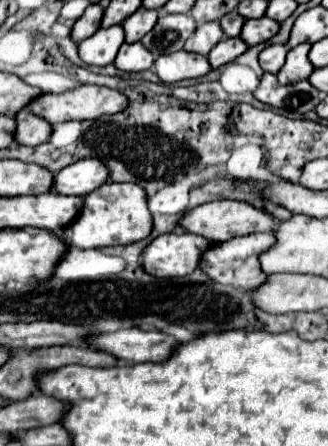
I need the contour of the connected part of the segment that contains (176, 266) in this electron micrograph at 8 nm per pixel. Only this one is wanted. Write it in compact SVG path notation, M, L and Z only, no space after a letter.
M184 230L162 234L144 248L144 270L158 278L174 278L192 274L206 248L214 242Z

